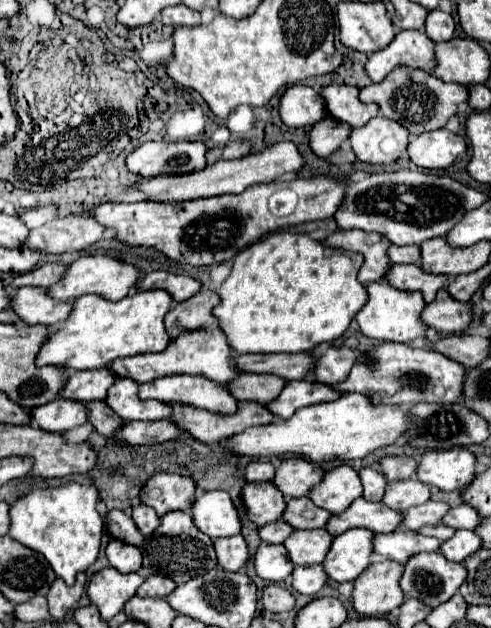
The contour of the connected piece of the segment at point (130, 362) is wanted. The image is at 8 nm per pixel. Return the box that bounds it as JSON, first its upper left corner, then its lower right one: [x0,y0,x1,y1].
[107,329,239,383]

